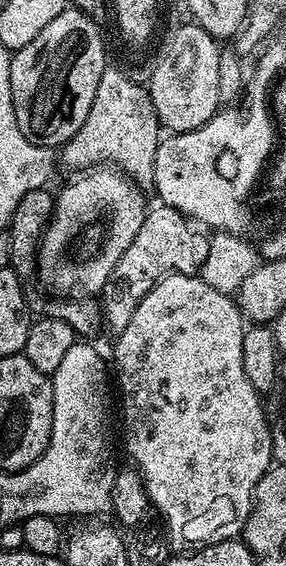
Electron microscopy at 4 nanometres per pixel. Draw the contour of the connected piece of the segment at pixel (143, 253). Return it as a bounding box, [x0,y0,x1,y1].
[102,203,210,335]

